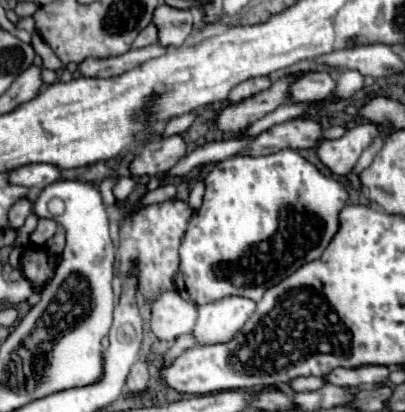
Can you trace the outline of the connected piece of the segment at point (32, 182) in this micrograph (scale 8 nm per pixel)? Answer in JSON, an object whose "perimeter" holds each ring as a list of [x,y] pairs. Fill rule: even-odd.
{"perimeter":[[[27,164],[9,174],[9,180],[19,186],[27,186],[37,190],[43,190],[45,186],[61,180],[61,170],[53,164]]]}

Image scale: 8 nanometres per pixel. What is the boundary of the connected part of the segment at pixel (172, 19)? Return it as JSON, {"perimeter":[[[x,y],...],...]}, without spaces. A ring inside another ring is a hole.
{"perimeter":[[[161,4],[153,12],[153,24],[157,26],[161,46],[181,46],[191,34],[193,18],[191,12],[167,8],[167,4]]]}

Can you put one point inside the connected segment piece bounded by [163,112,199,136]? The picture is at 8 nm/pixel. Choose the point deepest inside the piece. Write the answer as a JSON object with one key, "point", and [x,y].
{"point":[176,125]}

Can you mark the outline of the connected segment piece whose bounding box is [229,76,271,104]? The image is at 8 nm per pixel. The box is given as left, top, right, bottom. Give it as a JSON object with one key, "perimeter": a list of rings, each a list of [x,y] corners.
{"perimeter":[[[259,76],[259,78],[245,80],[243,84],[239,84],[239,86],[235,86],[235,88],[231,90],[229,102],[237,104],[237,102],[241,102],[241,100],[247,100],[247,98],[255,96],[257,92],[263,92],[263,90],[269,88],[269,86],[271,86],[271,80],[269,80],[267,76]]]}

